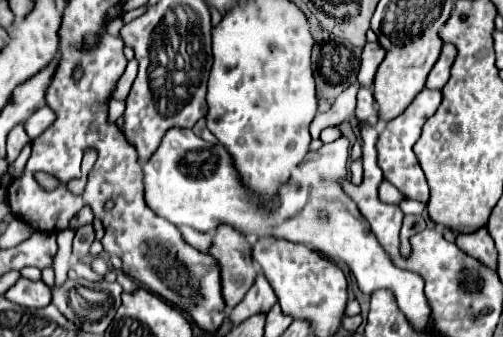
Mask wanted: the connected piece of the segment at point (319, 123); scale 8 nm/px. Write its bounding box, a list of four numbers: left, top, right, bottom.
[311,84,359,140]

